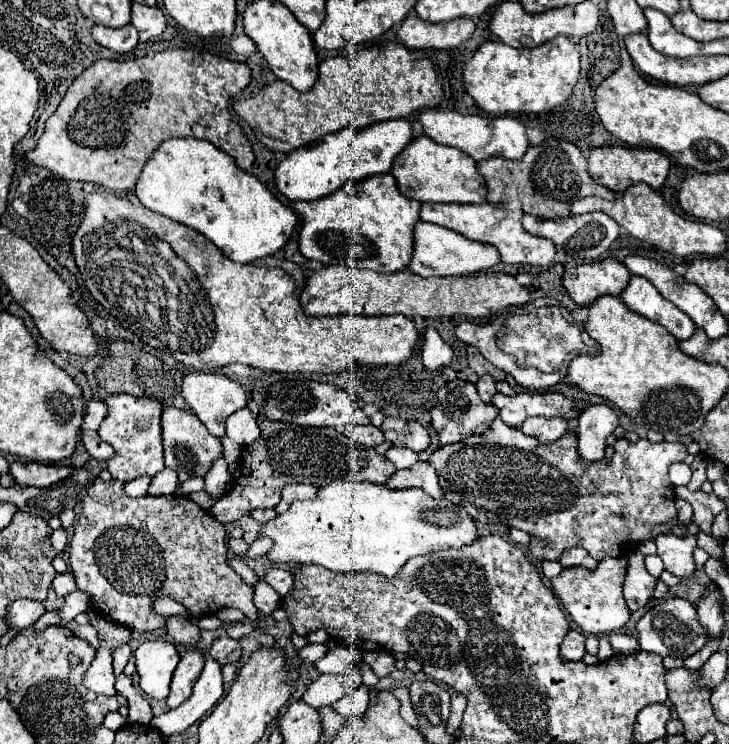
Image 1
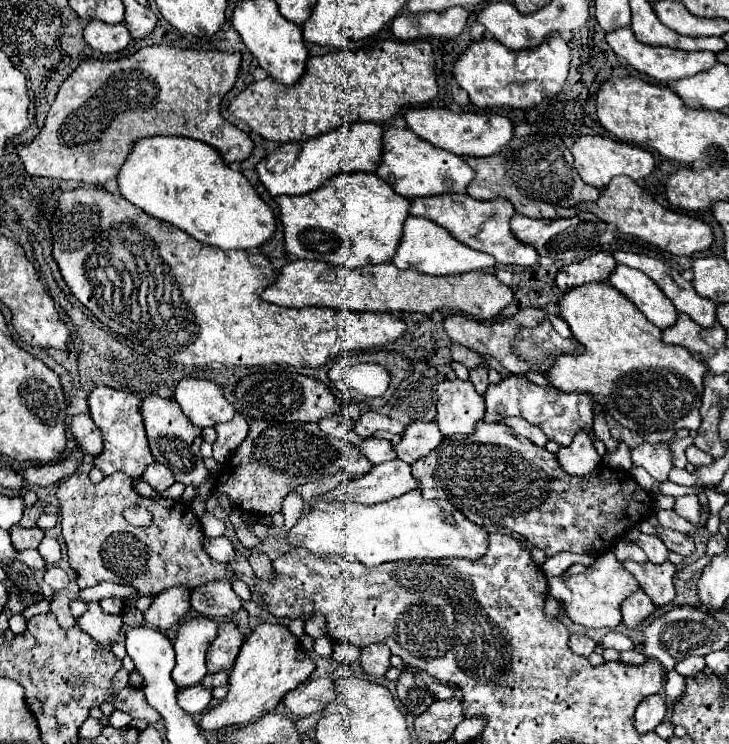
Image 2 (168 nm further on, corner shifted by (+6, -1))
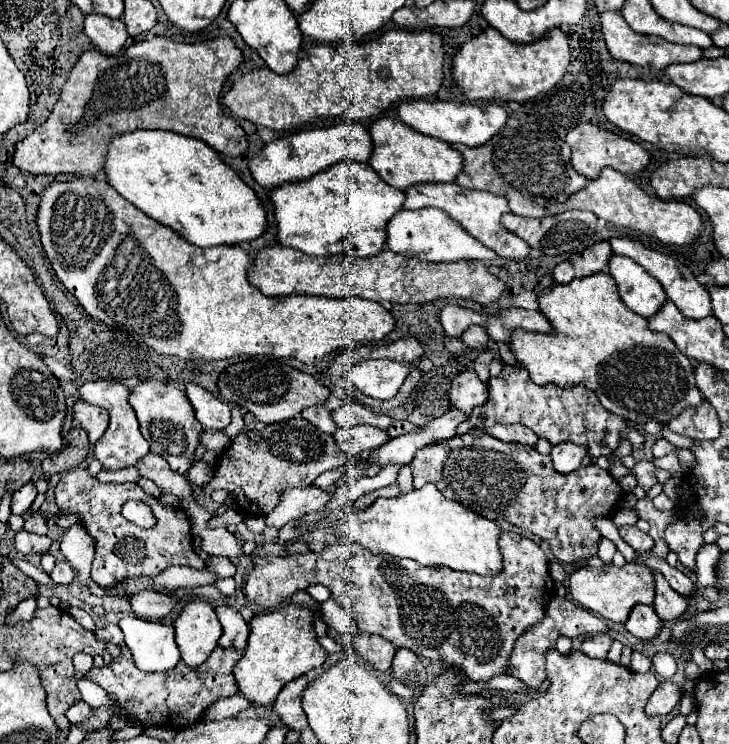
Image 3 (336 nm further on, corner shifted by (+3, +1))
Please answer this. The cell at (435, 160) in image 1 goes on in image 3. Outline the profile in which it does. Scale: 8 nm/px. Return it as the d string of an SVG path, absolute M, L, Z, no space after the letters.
M388 116L376 118L370 128L372 136L372 156L368 164L384 178L390 186L398 190L406 190L412 184L420 182L454 182L454 178L462 172L462 156L450 144L424 136L414 128L406 126L400 120L392 120Z

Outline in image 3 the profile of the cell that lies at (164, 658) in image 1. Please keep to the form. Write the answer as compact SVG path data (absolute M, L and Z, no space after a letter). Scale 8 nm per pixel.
M136 616L122 618L118 626L142 672L166 672L178 664L180 652L174 642L174 626L140 620Z

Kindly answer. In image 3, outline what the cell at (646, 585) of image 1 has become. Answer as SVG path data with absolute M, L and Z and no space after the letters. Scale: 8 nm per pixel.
M638 604L632 612L630 612L630 618L628 622L624 624L626 630L630 634L634 634L636 638L640 640L652 640L658 636L660 628L662 628L662 622L660 618L656 616L654 608L652 606L644 606L644 604Z

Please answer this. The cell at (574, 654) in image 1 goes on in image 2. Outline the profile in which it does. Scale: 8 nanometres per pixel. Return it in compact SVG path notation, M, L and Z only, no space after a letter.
M571 634L571 638L569 638L569 648L571 648L575 654L579 654L579 656L589 656L595 646L597 646L597 644L595 644L589 636Z

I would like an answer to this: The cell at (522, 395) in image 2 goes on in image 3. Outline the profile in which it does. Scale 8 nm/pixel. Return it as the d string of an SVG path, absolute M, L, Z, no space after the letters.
M504 364L500 376L488 380L490 396L486 404L476 406L466 422L456 428L456 434L466 434L472 426L494 426L494 424L522 424L536 432L538 438L548 440L552 446L560 442L574 442L588 450L590 458L612 456L618 448L620 440L626 438L634 450L644 448L644 434L636 428L628 426L628 422L612 412L608 412L596 394L584 386L576 388L556 388L556 384L538 386L532 382L528 370L524 366L508 366Z

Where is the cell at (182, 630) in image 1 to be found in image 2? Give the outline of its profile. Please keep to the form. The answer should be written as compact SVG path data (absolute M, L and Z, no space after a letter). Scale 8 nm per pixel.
M175 586L171 590L165 590L163 594L153 598L151 608L143 614L147 624L151 624L153 628L167 632L173 626L179 624L179 620L183 618L183 614L187 614L191 610L191 602L189 602L189 590L183 586Z

